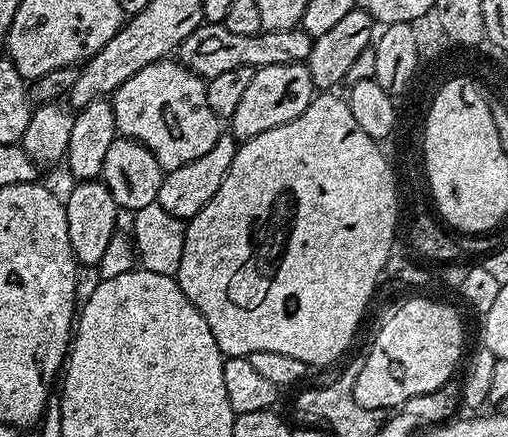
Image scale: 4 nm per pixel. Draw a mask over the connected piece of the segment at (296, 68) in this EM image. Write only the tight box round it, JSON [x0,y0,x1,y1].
[228,62,316,143]

